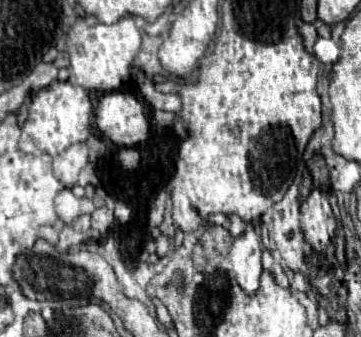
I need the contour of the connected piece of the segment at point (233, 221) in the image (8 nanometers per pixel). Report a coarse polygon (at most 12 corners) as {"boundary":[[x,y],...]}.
{"boundary":[[228,216],[224,224],[228,232],[238,238],[244,234],[244,222]]}

